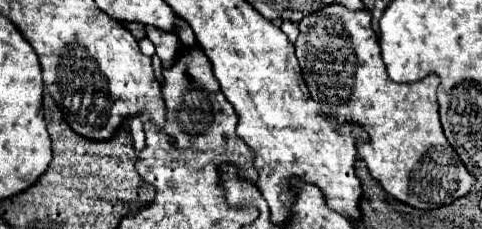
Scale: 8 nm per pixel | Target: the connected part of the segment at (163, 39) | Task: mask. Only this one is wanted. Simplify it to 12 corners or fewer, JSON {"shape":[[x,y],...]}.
{"shape":[[145,27],[163,67],[171,67],[179,37],[171,31]]}

